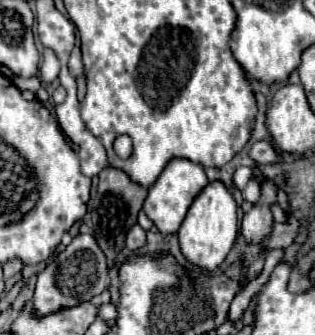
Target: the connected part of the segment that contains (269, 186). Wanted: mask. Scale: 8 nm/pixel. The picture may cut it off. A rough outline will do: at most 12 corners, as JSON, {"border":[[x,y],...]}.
{"border":[[274,183],[262,185],[260,201],[242,219],[248,245],[262,245],[272,235],[270,205]]}

